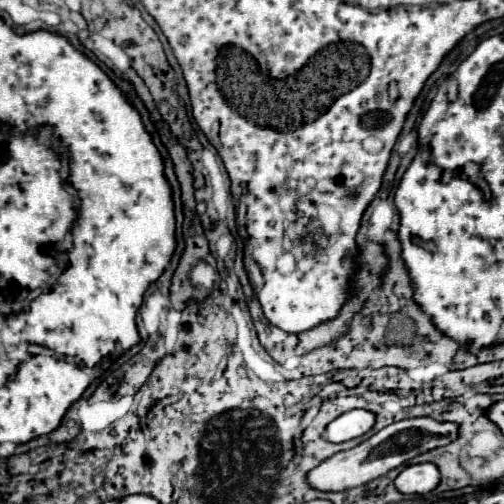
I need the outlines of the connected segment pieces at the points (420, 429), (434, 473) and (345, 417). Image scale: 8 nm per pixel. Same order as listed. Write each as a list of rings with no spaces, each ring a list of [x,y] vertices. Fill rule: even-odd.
[[[413,417],[413,419],[403,419],[397,423],[387,425],[385,429],[377,431],[375,435],[371,435],[367,441],[363,441],[361,445],[349,449],[349,451],[341,451],[337,455],[333,455],[331,459],[323,461],[319,467],[315,467],[309,475],[307,481],[309,485],[321,489],[321,491],[343,491],[343,489],[351,489],[357,485],[363,485],[367,481],[373,481],[381,475],[385,475],[387,471],[407,463],[409,459],[437,449],[437,447],[445,447],[449,443],[453,443],[459,437],[459,425],[455,423],[447,423],[447,421],[435,421],[433,417]]]
[[[419,463],[405,467],[395,479],[395,487],[401,493],[429,493],[441,481],[439,469],[435,463]]]
[[[367,409],[347,411],[327,425],[327,439],[333,443],[343,443],[343,441],[361,437],[373,429],[375,421],[377,421],[377,415]]]

